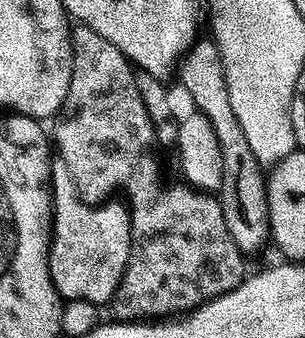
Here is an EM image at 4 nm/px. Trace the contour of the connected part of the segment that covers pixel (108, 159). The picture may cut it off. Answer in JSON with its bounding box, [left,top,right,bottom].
[50,25,246,321]

